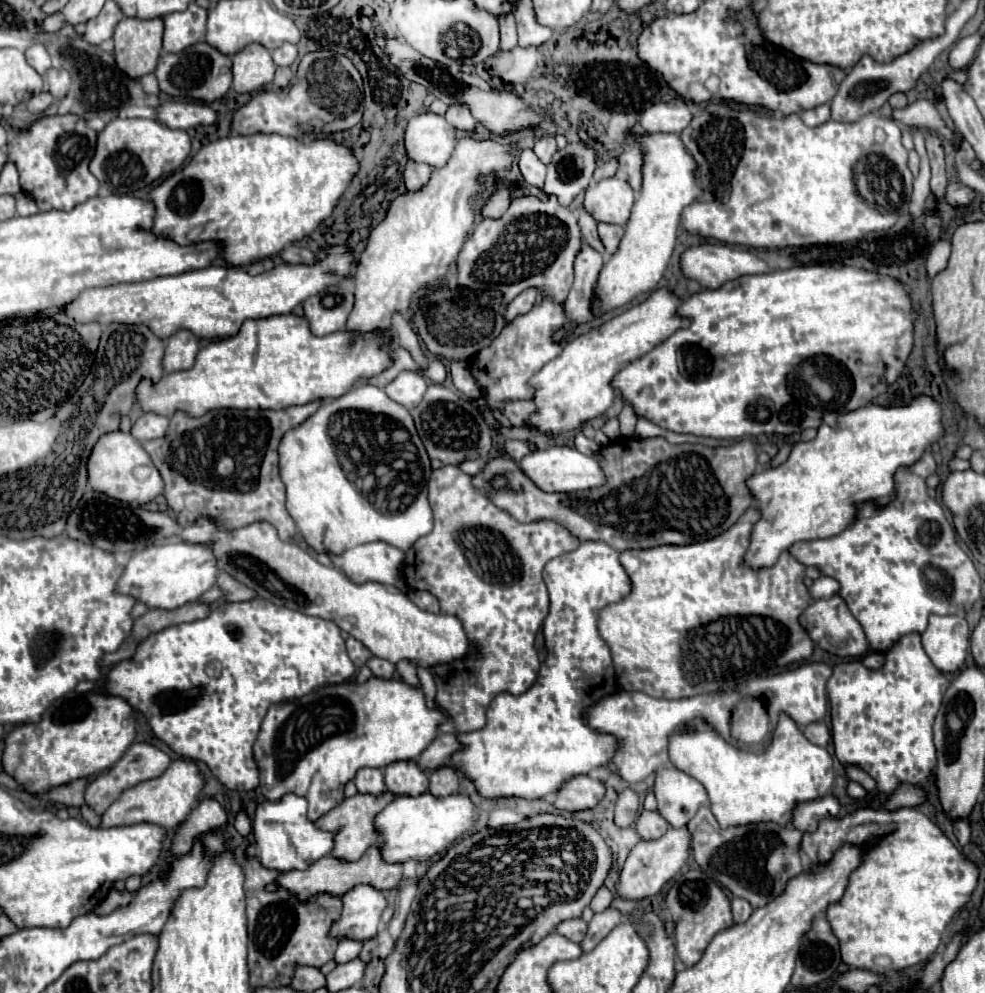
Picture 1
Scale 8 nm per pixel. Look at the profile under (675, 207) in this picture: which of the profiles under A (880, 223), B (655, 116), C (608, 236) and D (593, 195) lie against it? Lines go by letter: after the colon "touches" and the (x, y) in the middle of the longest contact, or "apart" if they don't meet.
A: touches (697, 178)
B: touches (661, 132)
C: touches (619, 242)
D: touches (630, 209)

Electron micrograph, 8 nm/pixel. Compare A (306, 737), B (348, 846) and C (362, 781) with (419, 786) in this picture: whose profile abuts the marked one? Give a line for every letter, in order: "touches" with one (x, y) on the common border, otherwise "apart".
A: touches (399, 760)
B: touches (392, 792)
C: touches (383, 780)

